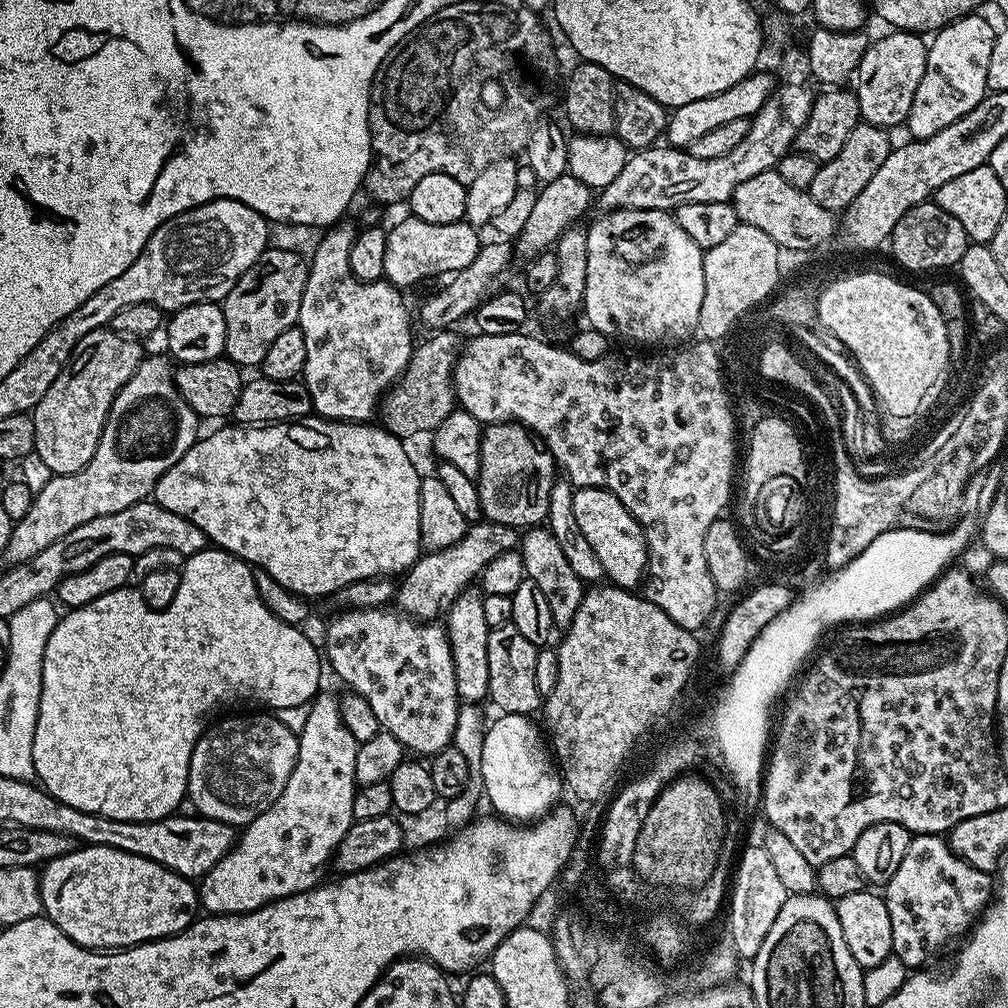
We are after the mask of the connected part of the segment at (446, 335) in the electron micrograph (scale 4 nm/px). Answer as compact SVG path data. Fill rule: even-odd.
M438 330L428 340L413 349L406 371L385 393L378 409L382 426L403 440L431 433L446 420L456 408L453 370L462 351L462 340L452 330Z

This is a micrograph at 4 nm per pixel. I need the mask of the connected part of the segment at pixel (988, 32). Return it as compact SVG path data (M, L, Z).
M980 15L959 16L931 37L926 70L922 74L922 82L918 82L906 121L907 135L911 139L925 140L938 134L938 130L946 130L950 122L958 122L958 118L970 114L970 110L974 110L974 106L978 106L978 102L988 95L986 70L990 66L997 29Z

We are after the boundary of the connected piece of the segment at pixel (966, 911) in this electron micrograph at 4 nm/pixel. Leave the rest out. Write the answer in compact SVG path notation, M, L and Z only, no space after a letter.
M916 834L913 835L910 846L906 846L906 855L898 870L894 870L894 878L883 885L882 895L890 914L892 955L897 956L909 970L919 970L931 961L928 960L931 956L939 957L939 952L951 940L959 941L975 925L993 899L994 880L989 873L970 866L962 857L953 854L943 835Z

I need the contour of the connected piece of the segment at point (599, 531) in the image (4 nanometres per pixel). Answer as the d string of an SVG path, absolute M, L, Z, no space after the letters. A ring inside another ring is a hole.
M577 488L574 491L574 518L578 518L578 527L582 534L586 534L586 542L594 546L594 554L598 554L598 562L602 562L605 577L617 588L635 589L646 576L648 547L642 526L632 517L630 510L626 510L617 496L605 488Z

